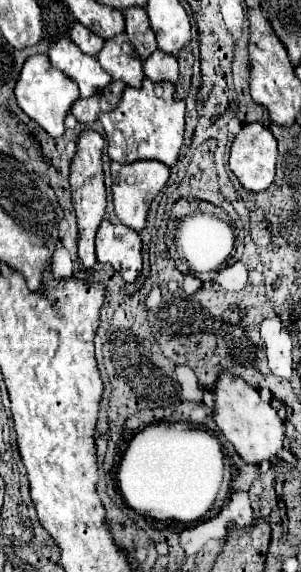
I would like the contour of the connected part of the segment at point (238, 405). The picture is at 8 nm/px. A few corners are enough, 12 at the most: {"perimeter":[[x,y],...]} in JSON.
{"perimeter":[[222,372],[212,420],[244,462],[272,460],[284,422]]}

